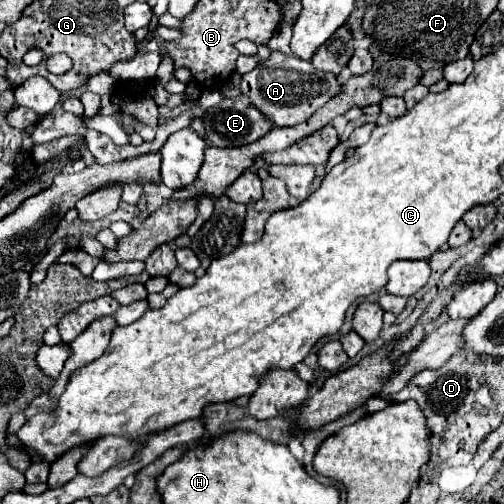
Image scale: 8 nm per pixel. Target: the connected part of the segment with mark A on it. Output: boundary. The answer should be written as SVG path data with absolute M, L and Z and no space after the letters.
M275 52L269 60L261 62L255 70L241 76L241 92L247 94L263 114L271 116L275 126L295 126L305 122L315 110L325 106L331 98L341 92L341 82L337 76L317 70L311 62L299 60L297 56L285 56Z

